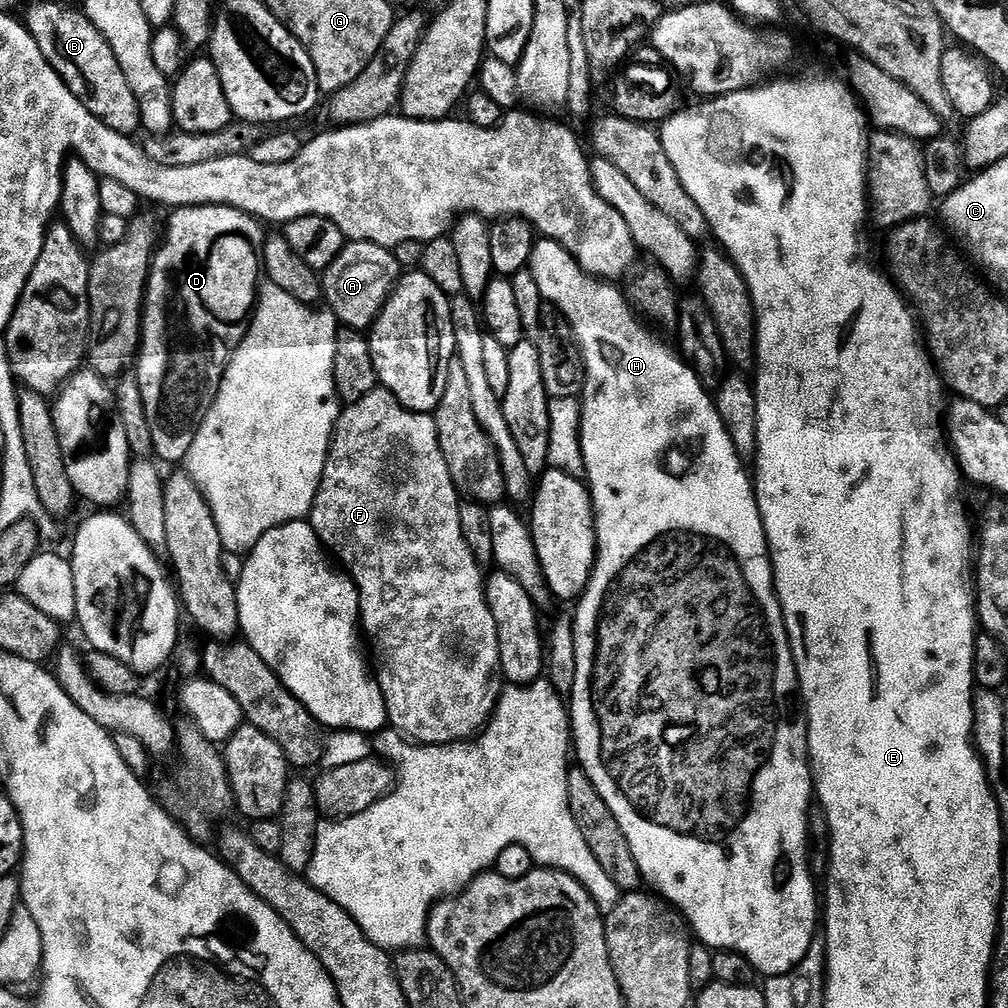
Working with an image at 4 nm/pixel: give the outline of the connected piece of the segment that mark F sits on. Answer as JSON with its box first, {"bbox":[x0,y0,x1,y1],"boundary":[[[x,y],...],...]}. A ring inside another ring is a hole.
{"bbox":[310,386,500,746],"boundary":[[[377,386],[370,394],[366,394],[366,398],[362,398],[362,402],[354,402],[341,411],[336,420],[336,431],[332,434],[332,448],[328,452],[326,466],[322,470],[318,494],[314,498],[310,523],[312,529],[318,534],[320,543],[343,565],[347,575],[351,576],[360,591],[362,632],[367,639],[368,636],[372,639],[372,652],[380,663],[378,679],[382,698],[386,702],[388,724],[396,727],[404,735],[405,741],[416,746],[459,744],[471,741],[487,728],[488,721],[496,711],[498,699],[496,676],[498,680],[500,672],[498,626],[494,622],[494,614],[490,610],[488,600],[484,597],[486,576],[485,573],[480,573],[483,572],[482,565],[476,561],[472,548],[466,546],[466,538],[462,538],[461,503],[462,497],[455,482],[450,478],[450,470],[446,466],[446,458],[438,442],[435,415],[406,410],[398,402],[398,398],[394,398],[394,394],[387,392],[383,386]]]}

